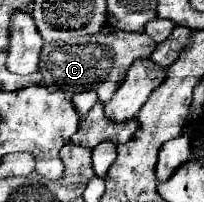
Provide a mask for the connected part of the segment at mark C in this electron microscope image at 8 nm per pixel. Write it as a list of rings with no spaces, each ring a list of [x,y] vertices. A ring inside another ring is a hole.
[[[107,24],[91,42],[85,44],[45,44],[41,50],[39,72],[49,90],[63,90],[67,96],[93,90],[99,94],[101,102],[109,102],[115,90],[121,86],[119,82],[123,82],[127,68],[139,58],[149,58],[155,46],[157,44],[147,34],[129,34],[115,28],[111,30]]]

